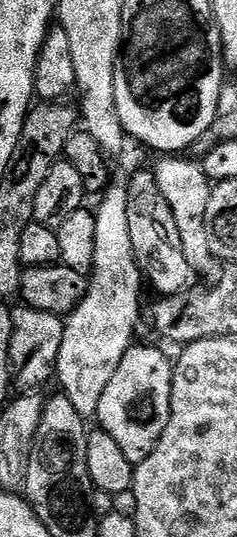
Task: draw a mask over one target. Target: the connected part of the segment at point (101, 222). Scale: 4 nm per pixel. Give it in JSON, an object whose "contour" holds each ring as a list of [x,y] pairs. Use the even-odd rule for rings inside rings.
{"contour":[[[110,184],[101,195],[102,203],[96,206],[96,250],[94,266],[88,275],[86,295],[81,304],[65,319],[64,342],[60,344],[60,356],[56,371],[56,382],[59,382],[61,393],[72,400],[72,408],[80,412],[80,416],[90,420],[100,408],[100,396],[104,396],[104,388],[108,388],[108,380],[120,368],[120,360],[124,360],[135,341],[134,329],[138,326],[138,308],[142,304],[142,286],[144,279],[134,259],[132,238],[128,236],[128,196],[125,185]]]}

